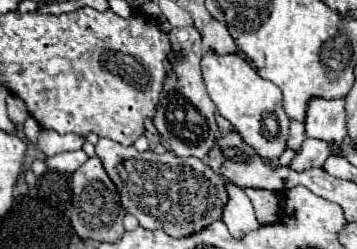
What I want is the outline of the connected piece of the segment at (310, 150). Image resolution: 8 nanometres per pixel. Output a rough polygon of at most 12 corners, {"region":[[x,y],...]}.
{"region":[[305,139],[289,163],[295,171],[323,167],[341,143]]}

